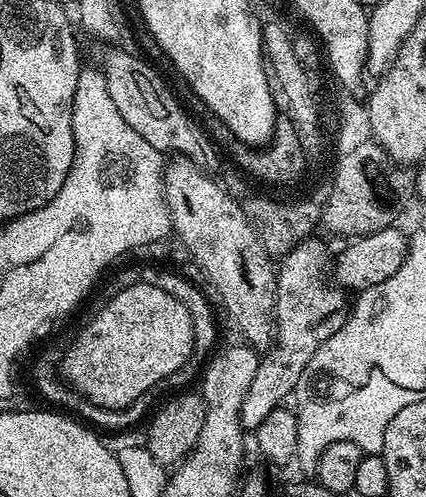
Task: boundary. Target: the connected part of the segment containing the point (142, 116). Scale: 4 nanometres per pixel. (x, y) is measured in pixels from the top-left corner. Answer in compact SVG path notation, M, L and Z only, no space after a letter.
M110 51L103 57L100 70L106 76L108 93L116 109L120 109L120 117L124 117L124 121L128 121L128 125L132 125L132 129L136 129L136 133L140 133L140 137L152 145L152 149L160 153L174 151L170 153L178 157L197 156L202 141L204 143L203 136L196 130L190 115L178 103L170 88L158 84L160 75L153 64L137 54L134 56L126 51Z

